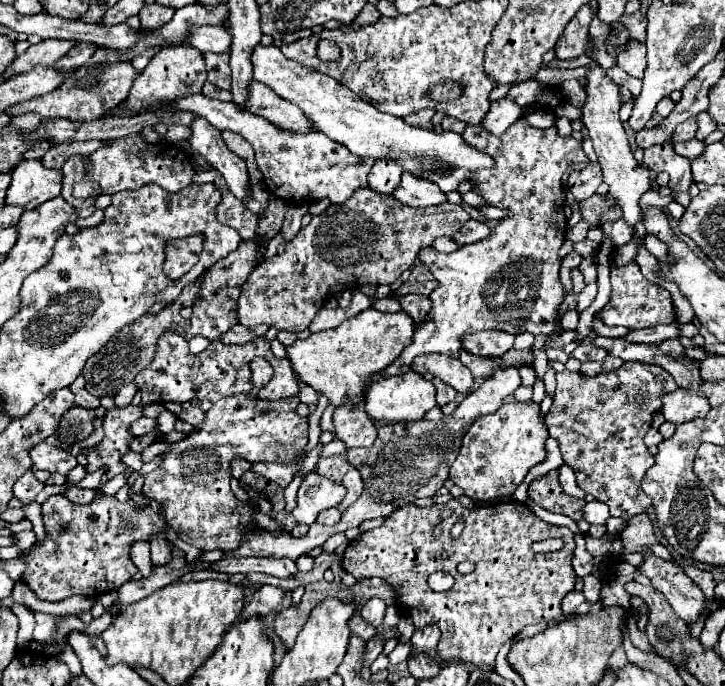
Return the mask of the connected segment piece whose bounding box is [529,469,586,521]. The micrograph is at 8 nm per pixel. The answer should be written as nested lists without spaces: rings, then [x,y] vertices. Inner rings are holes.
[[[553,469],[551,473],[547,473],[541,479],[535,479],[535,483],[529,485],[529,497],[531,495],[533,495],[535,503],[539,503],[543,509],[547,509],[551,513],[563,513],[575,521],[583,517],[582,509],[586,502],[563,493],[563,489],[559,485],[557,469]]]

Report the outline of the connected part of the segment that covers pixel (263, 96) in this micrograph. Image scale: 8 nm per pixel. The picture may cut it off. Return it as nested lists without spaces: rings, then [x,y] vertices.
[[[257,81],[251,83],[251,97],[247,101],[247,109],[253,115],[259,115],[285,131],[309,133],[315,129],[299,107],[283,101],[279,95],[275,95],[273,89],[267,89],[267,85],[259,85]]]

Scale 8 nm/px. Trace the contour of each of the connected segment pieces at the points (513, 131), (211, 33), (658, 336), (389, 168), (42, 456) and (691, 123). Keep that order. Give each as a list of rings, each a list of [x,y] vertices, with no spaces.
[[[523,117],[499,137],[487,133],[481,125],[467,125],[463,141],[493,157],[495,165],[475,171],[469,181],[487,205],[501,207],[507,215],[501,217],[489,237],[479,243],[463,245],[453,253],[439,253],[433,247],[419,251],[421,263],[431,269],[439,285],[429,295],[431,311],[415,329],[413,345],[407,351],[409,359],[403,355],[403,373],[409,371],[415,351],[417,355],[443,353],[457,357],[455,335],[459,337],[461,333],[483,329],[507,331],[513,335],[525,331],[533,335],[563,333],[563,327],[557,323],[557,307],[565,297],[565,289],[559,281],[561,261],[557,251],[567,231],[561,177],[571,163],[587,161],[581,141],[561,137],[555,127],[535,129]]]
[[[191,25],[187,41],[201,53],[227,53],[231,45],[231,35],[221,25]]]
[[[673,321],[669,325],[657,325],[657,327],[649,327],[649,329],[639,329],[629,333],[625,339],[627,341],[637,341],[637,343],[661,343],[667,339],[673,339],[679,335],[679,323]]]
[[[377,159],[369,173],[369,187],[377,193],[391,195],[395,191],[395,185],[399,185],[401,173],[403,173],[403,167],[397,161]]]
[[[39,443],[29,449],[29,457],[33,461],[33,469],[45,469],[49,473],[67,475],[77,465],[77,459],[71,453],[47,443]]]
[[[689,117],[681,125],[677,125],[677,129],[675,129],[673,137],[671,137],[671,143],[673,141],[689,141],[691,137],[695,137],[695,133],[697,133],[697,119]]]

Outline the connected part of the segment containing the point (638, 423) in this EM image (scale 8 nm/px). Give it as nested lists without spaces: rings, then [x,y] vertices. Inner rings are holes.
[[[639,361],[623,363],[619,369],[587,377],[583,373],[555,373],[557,393],[551,411],[545,417],[549,435],[561,445],[563,459],[573,467],[577,485],[605,503],[611,517],[629,521],[637,513],[651,507],[651,497],[641,491],[641,479],[653,465],[643,437],[651,427],[651,417],[661,409],[663,393],[671,393],[677,385],[659,365],[643,365]]]

